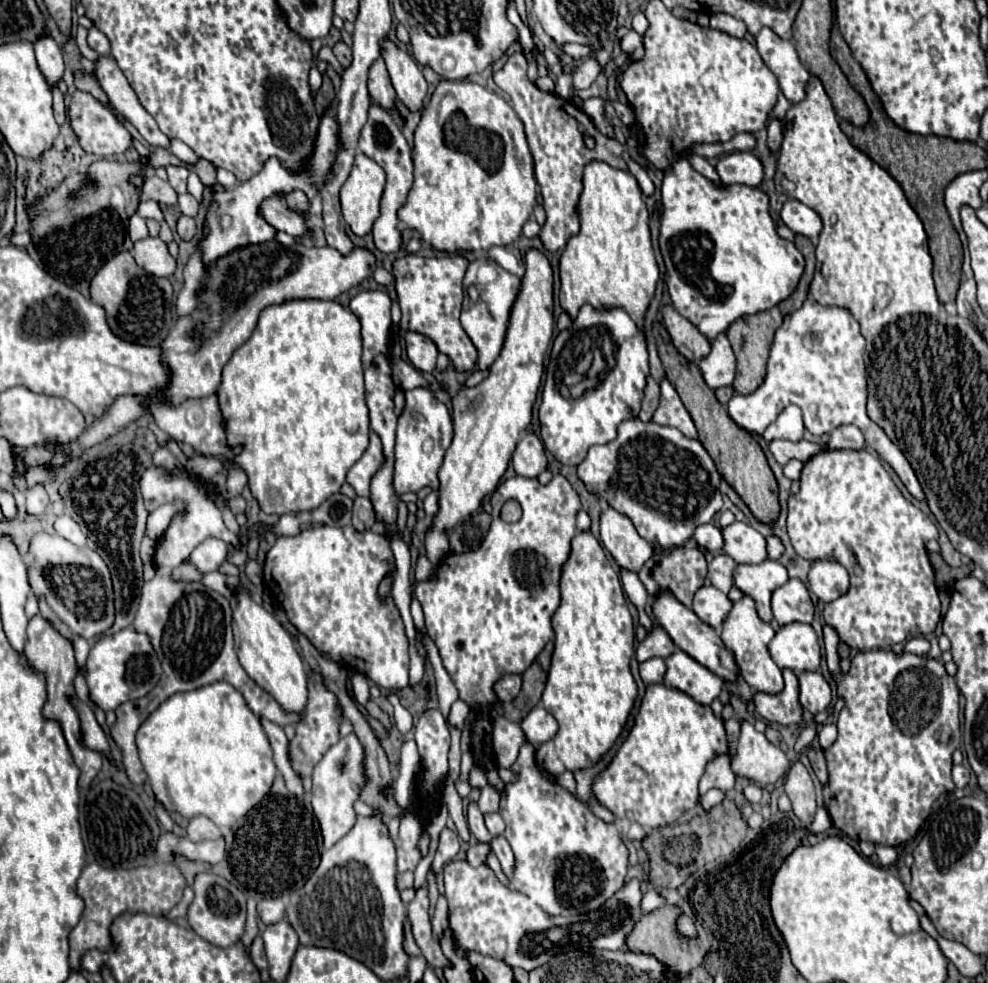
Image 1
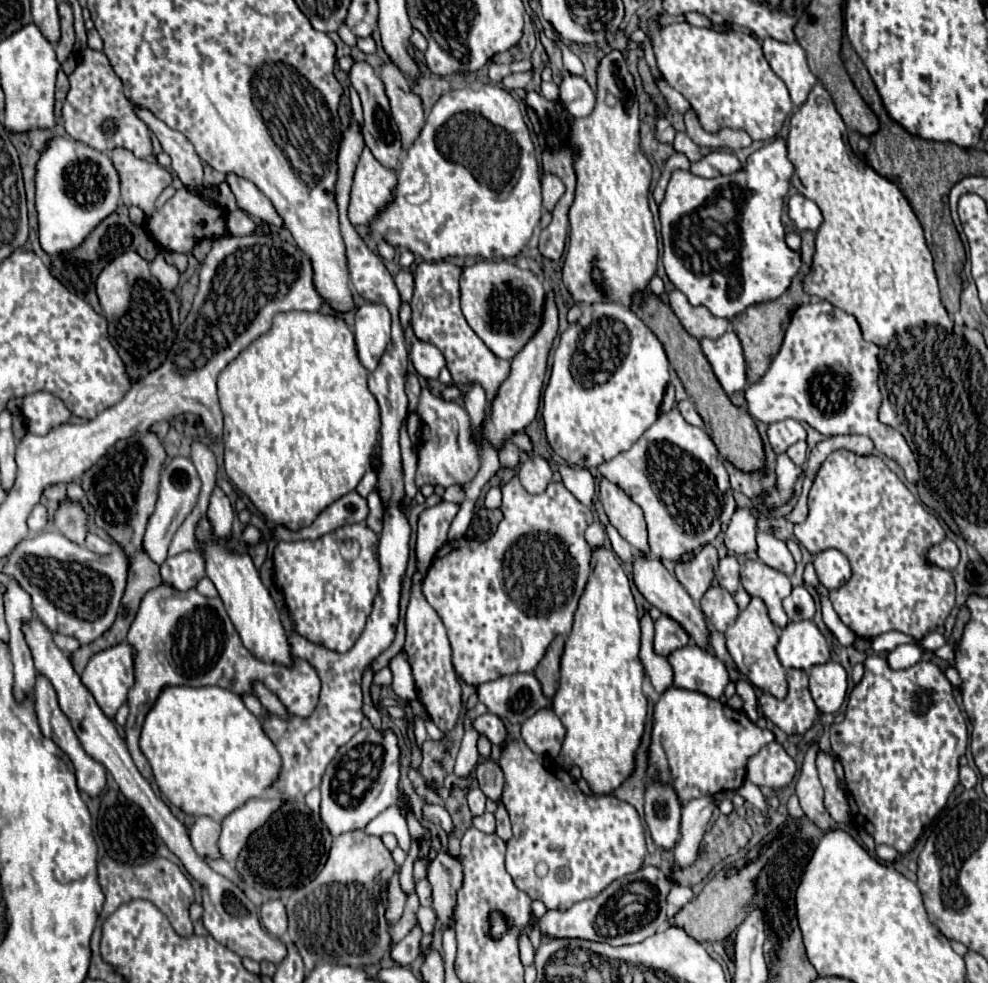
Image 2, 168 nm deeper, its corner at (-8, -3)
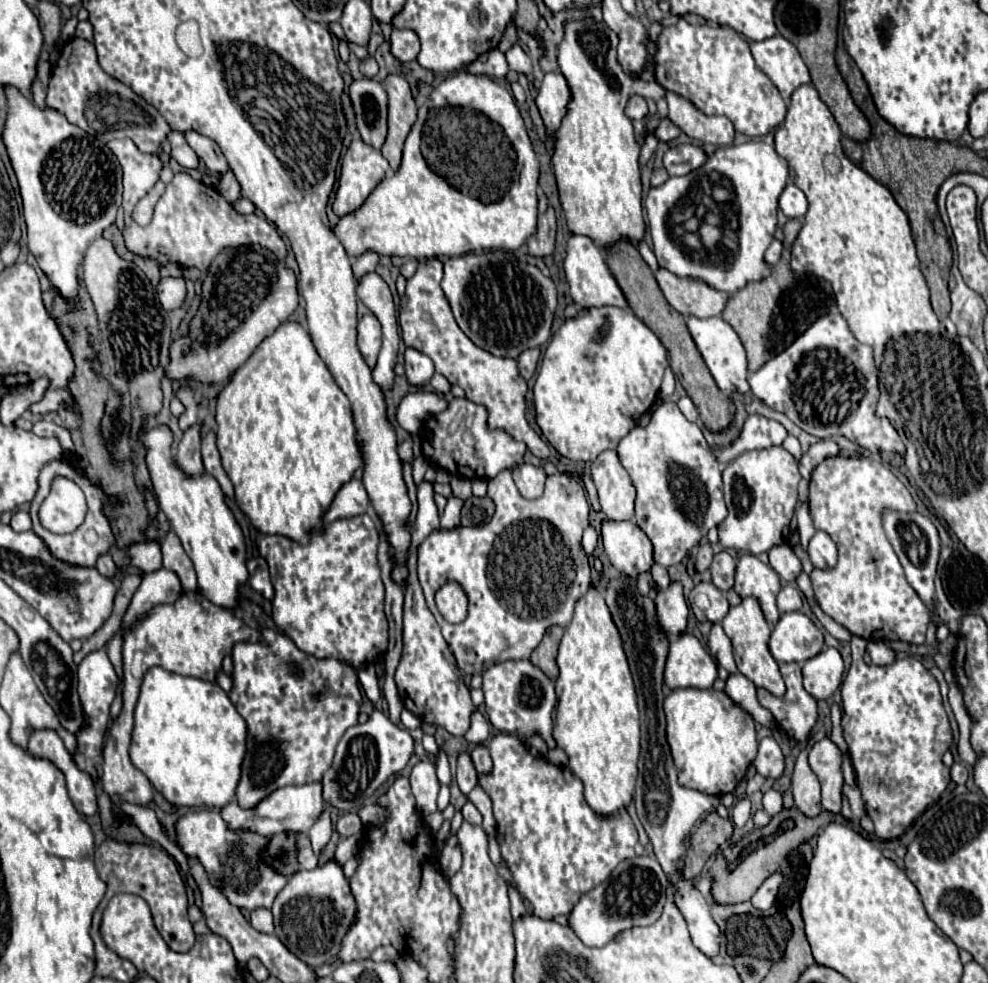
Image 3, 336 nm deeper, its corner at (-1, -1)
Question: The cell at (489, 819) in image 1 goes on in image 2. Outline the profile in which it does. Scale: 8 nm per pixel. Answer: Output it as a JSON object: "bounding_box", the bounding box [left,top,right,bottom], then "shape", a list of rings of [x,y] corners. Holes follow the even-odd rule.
{"bounding_box":[474,812,496,834],"shape":[[[486,812],[484,816],[474,818],[474,828],[482,830],[482,832],[486,832],[486,834],[494,834],[494,832],[496,832],[496,818],[494,818],[494,814]]]}

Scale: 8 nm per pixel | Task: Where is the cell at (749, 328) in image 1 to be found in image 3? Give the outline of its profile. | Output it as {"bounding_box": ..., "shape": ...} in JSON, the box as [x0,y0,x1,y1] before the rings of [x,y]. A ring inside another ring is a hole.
{"bounding_box":[723,256,833,372],"shape":[[[783,256],[779,264],[773,266],[771,276],[743,286],[739,292],[733,292],[723,310],[723,320],[727,320],[747,350],[749,372],[759,370],[767,360],[789,348],[809,326],[811,320],[823,316],[823,310],[829,310],[833,304],[833,290],[821,278],[799,278],[789,268],[789,260]]]}

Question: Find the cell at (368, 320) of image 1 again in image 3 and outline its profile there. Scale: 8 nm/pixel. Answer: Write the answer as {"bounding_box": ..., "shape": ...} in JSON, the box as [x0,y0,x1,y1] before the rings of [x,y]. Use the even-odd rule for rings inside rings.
{"bounding_box":[357,314,381,368],"shape":[[[365,314],[359,320],[357,346],[359,346],[359,352],[363,354],[365,362],[373,368],[377,364],[377,354],[381,348],[381,324],[373,314]]]}

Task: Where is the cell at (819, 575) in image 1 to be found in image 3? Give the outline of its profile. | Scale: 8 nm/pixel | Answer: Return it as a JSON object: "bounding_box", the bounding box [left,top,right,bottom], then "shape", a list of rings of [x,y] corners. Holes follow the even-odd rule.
{"bounding_box":[807,530,837,570],"shape":[[[817,530],[815,536],[809,540],[807,552],[809,552],[809,558],[815,568],[825,570],[825,568],[833,568],[837,564],[837,546],[827,532]]]}

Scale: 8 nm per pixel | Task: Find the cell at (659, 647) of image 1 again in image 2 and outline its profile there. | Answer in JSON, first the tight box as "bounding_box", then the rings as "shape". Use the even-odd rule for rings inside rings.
{"bounding_box":[654,616,688,656],"shape":[[[662,616],[656,624],[654,634],[654,652],[660,656],[668,656],[670,652],[684,648],[688,644],[688,634],[680,624],[676,624],[672,618]]]}

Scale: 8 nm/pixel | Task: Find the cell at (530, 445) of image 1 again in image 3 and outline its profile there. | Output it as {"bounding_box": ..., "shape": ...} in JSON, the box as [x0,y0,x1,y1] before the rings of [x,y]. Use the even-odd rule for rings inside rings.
{"bounding_box":[513,462,545,500],"shape":[[[529,462],[519,464],[513,470],[513,480],[523,498],[531,500],[531,498],[539,498],[543,494],[545,472],[541,468],[537,468],[535,464],[529,464]]]}

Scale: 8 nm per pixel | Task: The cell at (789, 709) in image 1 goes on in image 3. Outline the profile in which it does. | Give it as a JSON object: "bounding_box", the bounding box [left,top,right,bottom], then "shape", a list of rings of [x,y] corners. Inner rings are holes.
{"bounding_box":[757,662,817,742],"shape":[[[781,662],[781,674],[787,684],[787,692],[777,698],[771,692],[759,688],[757,700],[763,708],[767,708],[777,724],[793,738],[795,742],[805,742],[811,728],[817,722],[817,702],[801,684],[801,666],[797,662]]]}

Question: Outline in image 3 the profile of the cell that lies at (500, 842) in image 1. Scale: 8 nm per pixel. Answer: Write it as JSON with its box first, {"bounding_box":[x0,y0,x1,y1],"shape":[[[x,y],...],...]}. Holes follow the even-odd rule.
{"bounding_box":[471,744,491,774],"shape":[[[477,744],[471,752],[471,758],[473,758],[473,764],[477,768],[479,774],[485,774],[485,772],[491,772],[491,758],[489,758],[489,748],[485,744]]]}

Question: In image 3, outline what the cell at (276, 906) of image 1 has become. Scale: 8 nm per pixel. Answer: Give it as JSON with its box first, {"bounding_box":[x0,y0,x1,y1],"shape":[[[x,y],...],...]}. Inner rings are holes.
{"bounding_box":[251,908,273,934],"shape":[[[259,908],[255,912],[251,912],[251,926],[259,932],[265,932],[265,934],[273,934],[273,914],[271,910],[267,908]]]}

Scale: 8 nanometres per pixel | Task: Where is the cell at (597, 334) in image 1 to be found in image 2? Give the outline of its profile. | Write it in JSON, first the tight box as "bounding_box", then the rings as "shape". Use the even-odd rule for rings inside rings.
{"bounding_box":[542,302,668,468],"shape":[[[616,302],[584,306],[580,320],[570,324],[568,330],[560,336],[560,344],[554,352],[550,382],[544,390],[542,416],[552,450],[568,464],[580,468],[596,468],[602,462],[612,460],[618,452],[628,450],[642,436],[642,432],[656,422],[668,380],[668,358],[660,340],[630,308]],[[600,370],[610,372],[610,378],[604,384],[594,380],[594,374]]]}

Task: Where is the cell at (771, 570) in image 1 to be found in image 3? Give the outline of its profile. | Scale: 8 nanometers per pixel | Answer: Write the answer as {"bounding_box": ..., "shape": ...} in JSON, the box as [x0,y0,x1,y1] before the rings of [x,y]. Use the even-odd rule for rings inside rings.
{"bounding_box":[735,554,781,626],"shape":[[[743,554],[735,572],[735,592],[741,598],[753,596],[759,600],[765,620],[773,626],[779,620],[779,610],[775,604],[775,596],[781,590],[779,574],[765,562],[761,562],[753,554]]]}

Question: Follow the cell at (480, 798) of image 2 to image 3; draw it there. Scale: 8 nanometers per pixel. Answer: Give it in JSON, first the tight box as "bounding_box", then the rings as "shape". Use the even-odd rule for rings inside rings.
{"bounding_box":[455,752,477,794],"shape":[[[461,752],[457,758],[455,780],[457,780],[463,794],[469,794],[471,788],[477,786],[477,772],[475,772],[475,766],[471,764],[471,756],[467,752]]]}

